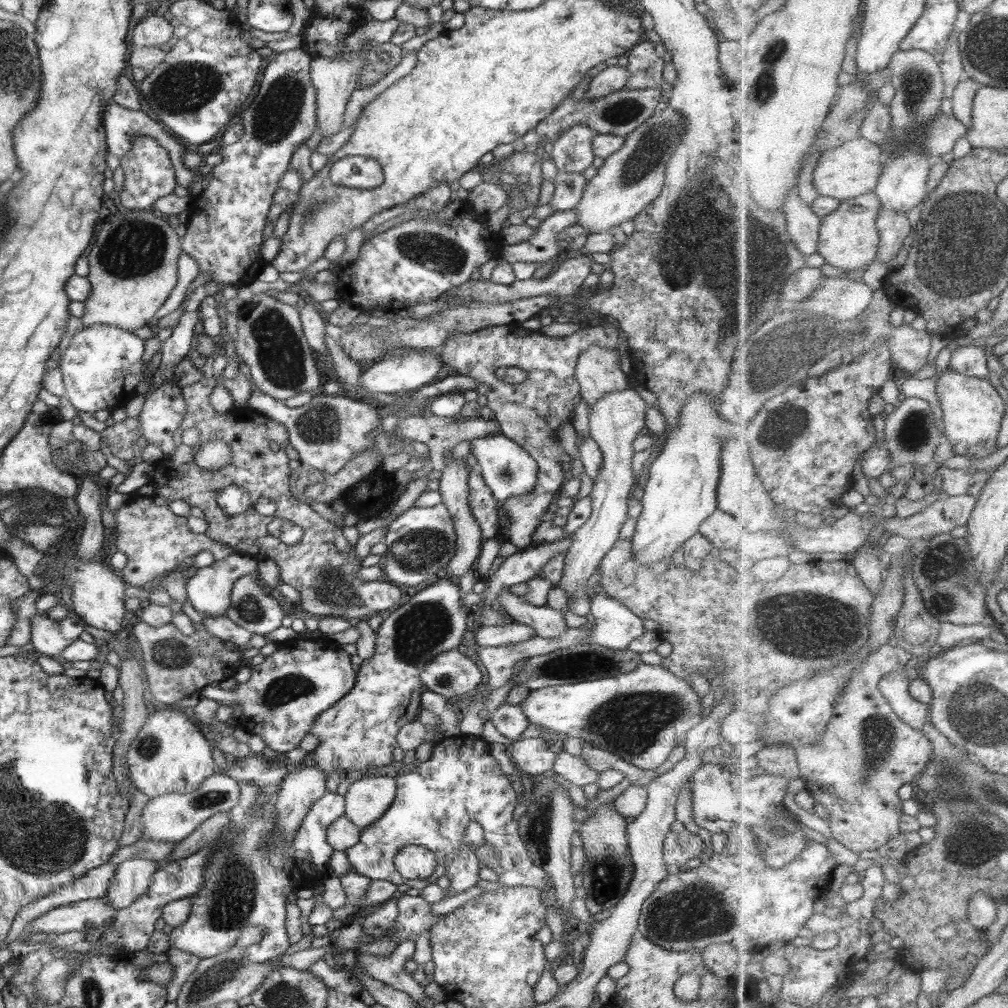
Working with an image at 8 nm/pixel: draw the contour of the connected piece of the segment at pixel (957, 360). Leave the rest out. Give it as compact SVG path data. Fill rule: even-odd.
M961 346L952 354L950 366L954 370L971 377L990 378L988 353L981 346Z

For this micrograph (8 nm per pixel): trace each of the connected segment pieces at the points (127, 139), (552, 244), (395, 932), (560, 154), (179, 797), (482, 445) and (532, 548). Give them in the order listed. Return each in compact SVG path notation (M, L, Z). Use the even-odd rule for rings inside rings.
M113 102L112 105L106 106L106 108L104 108L104 112L102 112L102 126L105 130L107 151L110 154L113 154L114 158L120 159L124 154L127 154L133 146L132 140L138 135L146 135L156 139L163 148L167 149L173 165L173 170L175 171L176 182L180 184L180 186L188 188L188 186L196 178L195 172L183 164L183 157L186 148L179 144L176 138L173 138L171 133L164 130L164 125L162 126L160 121L152 119L143 111L128 110L128 108L124 108L124 106L120 106Z
M573 209L554 212L541 221L528 240L518 244L505 244L500 257L509 263L534 262L542 265L556 261L556 256L563 247L558 242L558 234L576 224L576 212Z
M405 894L396 899L398 916L394 926L388 928L386 937L394 943L402 943L408 939L415 941L418 936L430 932L430 927L446 914L434 914L428 901L420 895Z
M576 124L552 142L552 152L548 157L558 171L583 173L593 165L592 141L597 133L586 124Z
M214 774L200 784L200 789L190 793L168 793L151 798L141 813L143 836L148 836L148 839L154 842L180 842L212 815L228 812L236 806L240 800L240 793L239 782L234 781L234 778L224 774Z
M502 433L486 434L486 438L474 438L470 440L470 443L470 452L476 457L478 470L501 509L500 534L502 534L508 531L508 523L511 522L506 511L502 509L502 504L510 498L530 494L532 490L535 490L534 486L536 486L539 473L537 462L517 442L510 440Z
M556 537L556 542L530 544L522 550L516 550L512 556L503 560L494 576L487 578L489 585L482 593L483 600L493 605L500 592L536 578L552 556L558 551L567 550L571 544L567 537Z

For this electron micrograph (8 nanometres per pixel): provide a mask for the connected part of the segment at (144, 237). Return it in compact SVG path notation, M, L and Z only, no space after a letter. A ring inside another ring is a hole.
M130 210L118 212L108 218L100 228L94 246L86 255L89 260L89 273L85 276L91 284L90 297L84 302L86 308L81 321L84 327L94 324L114 325L122 330L133 332L137 328L148 326L156 312L168 300L178 280L178 257L184 255L180 236L170 226L166 217L152 210Z

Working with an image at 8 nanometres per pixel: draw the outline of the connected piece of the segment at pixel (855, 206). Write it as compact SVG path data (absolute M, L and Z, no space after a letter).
M874 190L858 198L843 201L838 212L823 219L819 253L826 262L846 271L867 268L878 260L881 252L881 230L878 228L878 218L883 210L880 195Z

